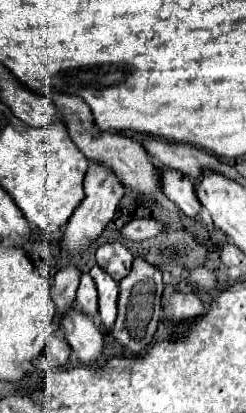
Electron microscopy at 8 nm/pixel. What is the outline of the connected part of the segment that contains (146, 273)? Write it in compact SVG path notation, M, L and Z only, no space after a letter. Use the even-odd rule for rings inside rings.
M139 256L133 260L131 272L125 278L121 278L121 282L119 282L119 314L115 320L113 336L131 354L143 354L149 348L149 344L153 342L153 334L157 330L157 322L159 322L159 314L161 314L163 288L165 288L165 284L161 280L161 270ZM149 326L151 326L151 334L147 334Z

